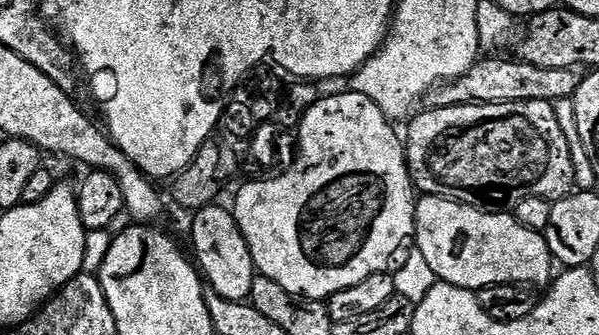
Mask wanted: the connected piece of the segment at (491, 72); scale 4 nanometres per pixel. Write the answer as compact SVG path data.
M482 57L460 77L443 83L429 91L424 97L427 108L463 107L469 103L484 105L504 105L520 101L548 101L555 104L559 99L573 96L575 89L581 85L583 76L573 67L568 69L540 69L536 65L514 59L494 59L498 57Z

